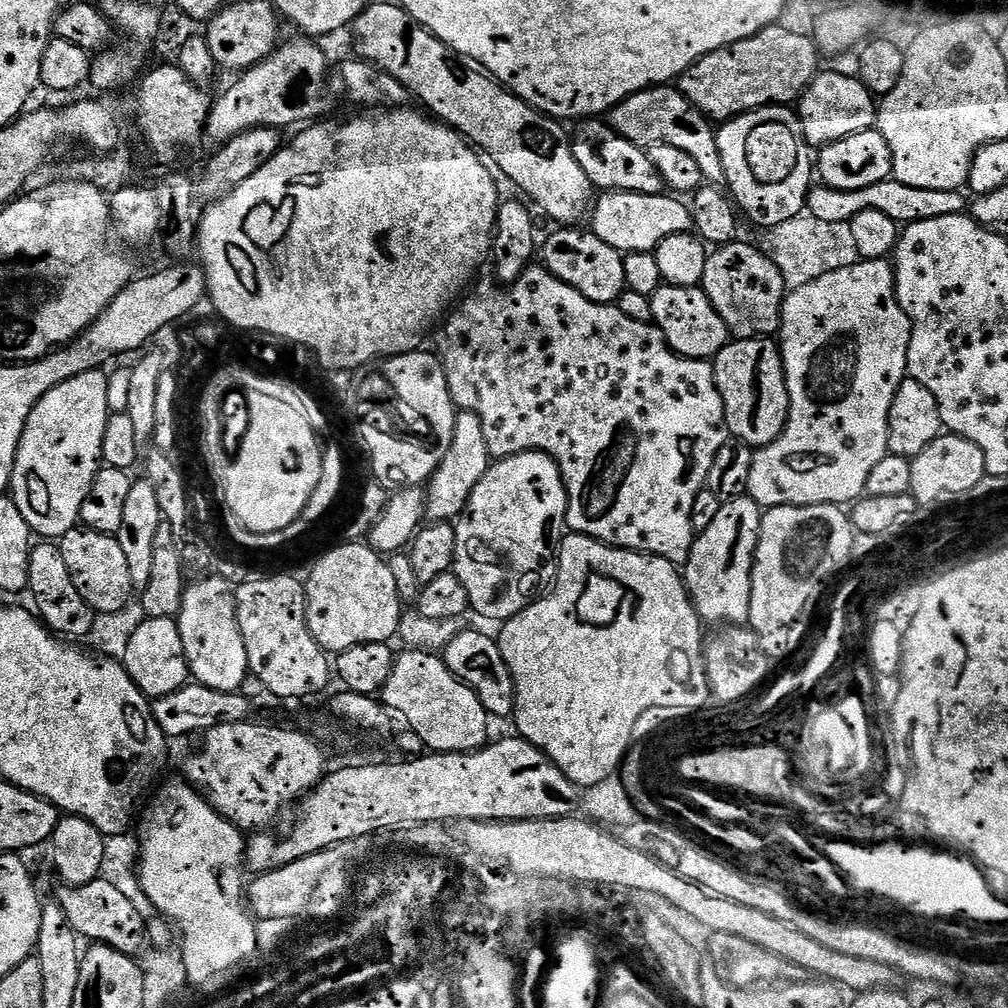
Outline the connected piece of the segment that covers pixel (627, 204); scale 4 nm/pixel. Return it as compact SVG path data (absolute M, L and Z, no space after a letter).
M604 192L601 197L601 200L599 197L595 201L594 211L590 216L591 231L595 232L598 238L602 238L602 242L617 248L621 254L655 253L656 247L666 238L670 238L670 234L693 231L692 209L675 195L647 196L629 192Z

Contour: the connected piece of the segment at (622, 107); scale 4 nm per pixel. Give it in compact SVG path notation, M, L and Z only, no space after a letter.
M657 86L635 92L633 96L626 98L612 109L610 123L614 131L622 134L622 138L634 142L642 149L647 150L650 146L665 144L678 146L678 150L686 150L694 158L694 162L698 162L704 179L709 185L727 185L728 179L722 166L722 154L718 150L716 141L717 129L709 117L699 112L680 93L679 87Z

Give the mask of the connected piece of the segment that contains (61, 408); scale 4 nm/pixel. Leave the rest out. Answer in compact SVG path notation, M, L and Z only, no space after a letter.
M97 370L78 374L78 378L70 378L54 386L36 403L26 422L12 467L10 496L37 537L62 538L71 528L77 527L82 502L86 502L86 494L90 494L90 486L100 473L104 458L102 438L106 438L106 422L110 415L107 404L108 378L107 371Z

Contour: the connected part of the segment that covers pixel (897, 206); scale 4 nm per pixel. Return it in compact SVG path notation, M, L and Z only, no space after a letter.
M891 178L878 182L874 186L866 186L863 190L856 191L838 191L829 188L828 185L820 184L808 193L808 203L806 205L809 215L818 220L828 223L851 223L863 210L882 210L890 218L894 218L897 224L907 226L914 222L926 222L930 218L942 218L943 216L959 216L965 211L966 200L964 204L963 191L951 192L950 190L918 190L914 186L902 186L902 182Z

